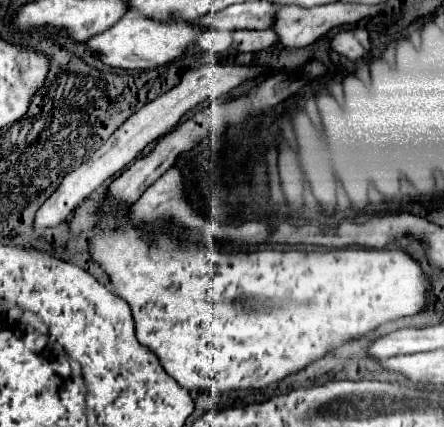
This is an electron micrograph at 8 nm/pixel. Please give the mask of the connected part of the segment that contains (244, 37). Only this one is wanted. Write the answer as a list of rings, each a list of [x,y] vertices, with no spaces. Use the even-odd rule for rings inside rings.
[[[271,29],[265,31],[233,31],[231,47],[241,53],[257,53],[271,47],[277,41],[277,35]]]

